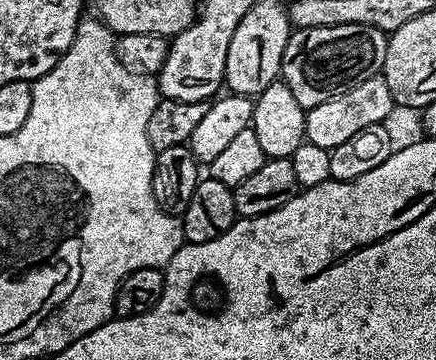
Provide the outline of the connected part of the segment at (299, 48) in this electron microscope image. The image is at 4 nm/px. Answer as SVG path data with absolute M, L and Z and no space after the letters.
M368 25L294 29L284 47L281 80L302 109L320 107L320 103L328 103L328 99L352 91L356 83L379 76L386 58L387 40L385 32Z

